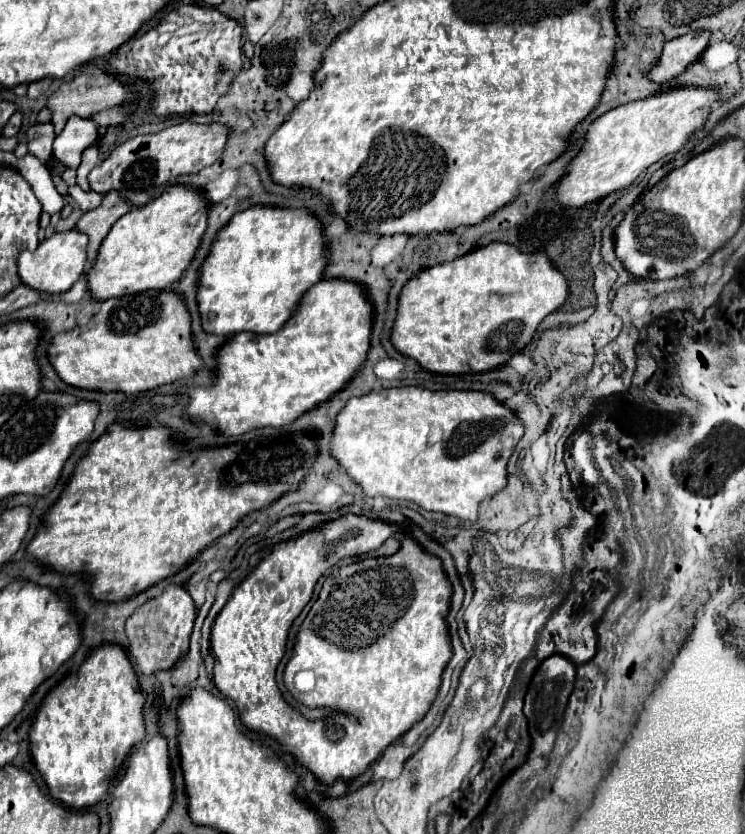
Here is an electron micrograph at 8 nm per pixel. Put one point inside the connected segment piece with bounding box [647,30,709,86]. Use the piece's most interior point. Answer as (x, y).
(677, 54)

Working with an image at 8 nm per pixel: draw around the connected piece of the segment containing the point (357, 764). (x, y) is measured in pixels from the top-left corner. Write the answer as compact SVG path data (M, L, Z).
M323 526L281 542L267 558L263 558L263 562L259 562L259 568L251 570L249 576L233 590L211 628L215 686L221 690L221 694L237 704L241 722L249 730L279 738L279 744L293 754L301 766L309 768L325 786L331 786L337 780L349 782L363 774L375 760L363 758L365 752L369 752L369 746L371 750L377 748L375 754L381 754L393 740L403 736L425 716L437 696L445 664L451 658L451 638L445 624L451 602L451 584L441 568L441 560L425 552L411 536L403 536L397 554L385 558L365 558L355 564L341 566L325 578L319 598L313 602L297 632L293 656L285 666L283 682L295 700L313 706L331 706L335 712L353 714L357 718L333 718L331 732L325 720L305 720L297 710L291 710L283 702L275 684L275 668L283 658L287 632L293 624L293 618L297 618L303 606L309 602L323 572L337 562L339 550L327 542Z

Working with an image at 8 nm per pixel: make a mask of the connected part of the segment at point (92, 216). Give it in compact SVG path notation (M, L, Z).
M109 192L103 196L101 206L97 206L95 210L85 212L79 222L77 222L77 230L89 236L89 244L87 244L87 260L93 262L97 258L99 246L103 242L103 238L107 236L107 232L111 230L111 226L131 210L133 206L127 204L119 192Z

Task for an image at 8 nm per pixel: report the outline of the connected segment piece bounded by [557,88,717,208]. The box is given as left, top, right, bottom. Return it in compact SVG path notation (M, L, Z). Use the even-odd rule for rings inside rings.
M679 88L659 92L651 98L629 102L595 118L585 134L583 150L579 150L557 184L557 202L561 206L581 208L601 200L615 190L627 188L643 170L663 156L681 150L689 136L697 132L711 106L717 102L717 92L707 88Z

